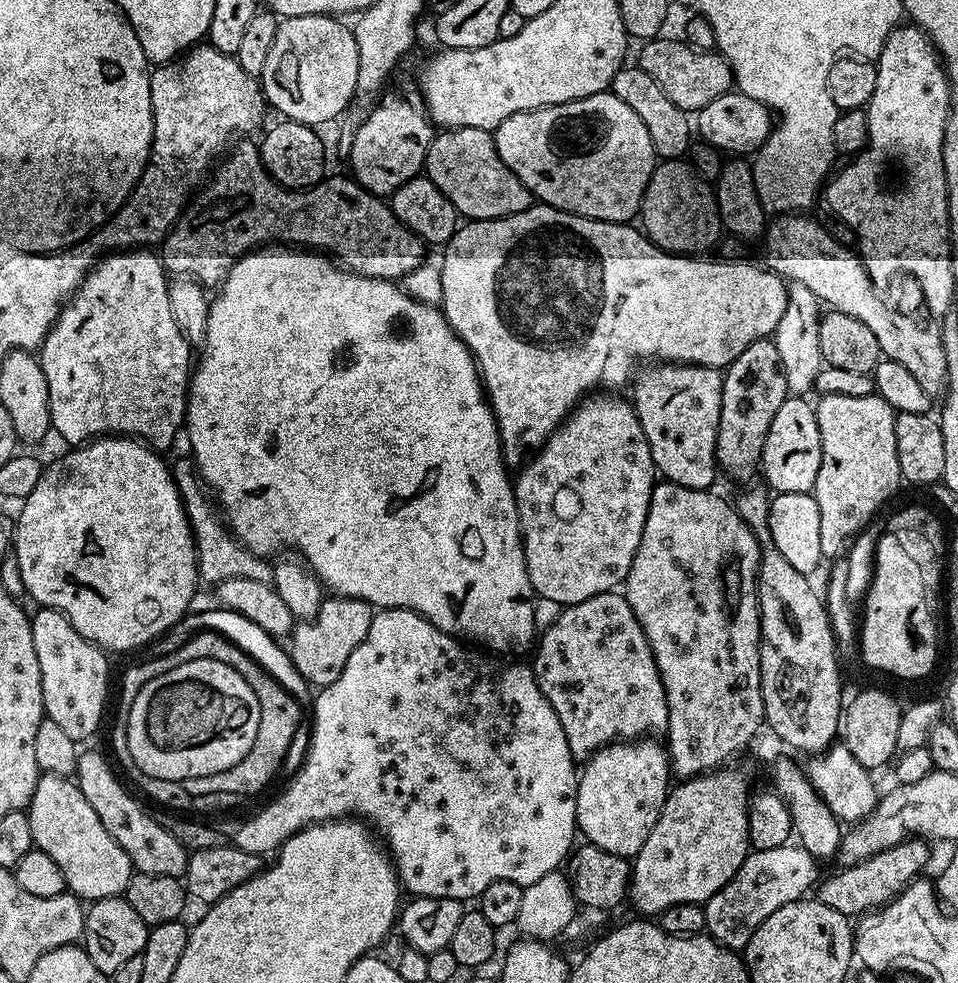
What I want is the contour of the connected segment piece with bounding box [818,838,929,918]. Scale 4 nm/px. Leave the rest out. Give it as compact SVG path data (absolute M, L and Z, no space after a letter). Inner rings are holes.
M923 839L903 840L890 850L882 850L868 860L841 867L824 885L819 885L819 900L826 906L838 910L838 914L849 918L859 918L873 910L879 910L885 904L896 899L928 864L929 845Z

